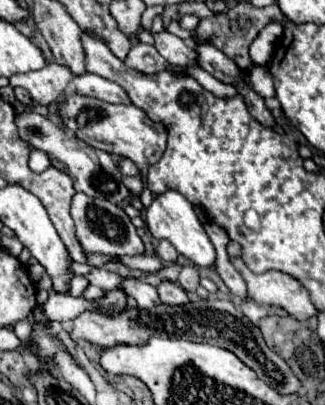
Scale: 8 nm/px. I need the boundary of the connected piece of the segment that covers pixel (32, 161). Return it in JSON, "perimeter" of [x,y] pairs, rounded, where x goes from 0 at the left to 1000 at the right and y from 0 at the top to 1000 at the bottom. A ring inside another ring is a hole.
{"perimeter":[[[102,373],[102,383],[89,388],[89,412],[102,425],[126,427],[154,410],[154,395],[145,380],[129,373]]]}

